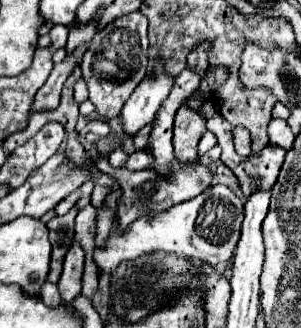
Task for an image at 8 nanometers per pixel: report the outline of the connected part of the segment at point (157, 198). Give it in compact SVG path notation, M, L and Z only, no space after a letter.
M174 161L174 177L170 177L170 181L166 181L164 177L158 177L158 173L150 173L150 169L142 169L142 171L114 169L110 163L104 169L104 173L112 175L116 179L118 187L122 189L122 197L118 199L118 207L116 207L116 221L118 221L120 231L126 231L126 227L130 223L134 223L136 219L140 219L146 213L160 213L160 211L170 209L176 203L194 199L206 187L210 187L210 179L212 179L212 173L208 171L208 167L200 165L198 161L194 165L188 165L188 167Z

